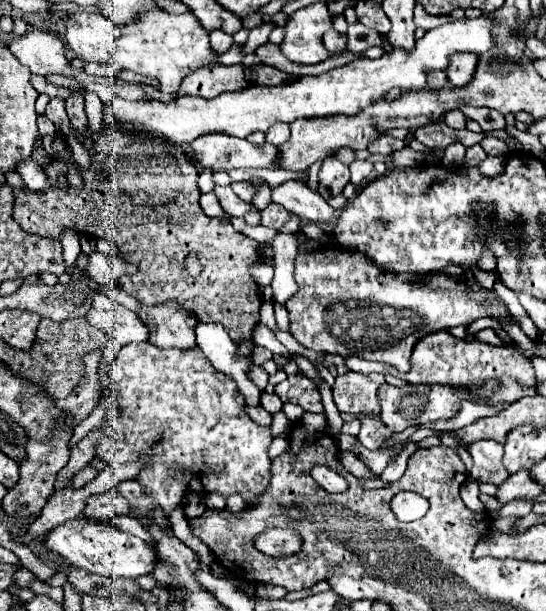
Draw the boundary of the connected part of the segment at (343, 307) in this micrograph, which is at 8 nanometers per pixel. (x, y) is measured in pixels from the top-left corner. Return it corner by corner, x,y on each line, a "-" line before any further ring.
319,246
307,254
297,254
293,278
297,282
297,292
285,302
289,312
289,332
293,338
315,352
359,356
365,360
375,360
397,368
399,372
411,370
411,352
415,344
433,332
449,330
453,326
469,326
479,318
491,318
497,322
517,322
509,308
501,302
477,302
469,296
463,276
453,276
445,272
433,274
397,274
391,270
381,270
373,260
343,246

